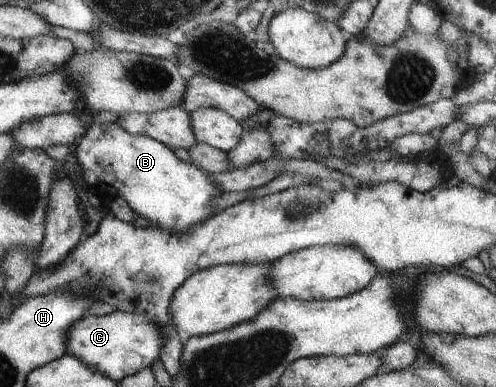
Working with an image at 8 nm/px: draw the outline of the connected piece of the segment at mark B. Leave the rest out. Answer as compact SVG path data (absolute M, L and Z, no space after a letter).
M95 123L85 131L81 139L71 146L72 161L81 167L83 179L87 183L88 191L98 194L121 197L125 200L136 216L145 218L155 229L169 229L173 233L191 231L193 225L201 225L215 215L213 199L219 197L223 191L213 185L211 174L193 163L179 159L173 150L145 135L131 135L119 123Z

